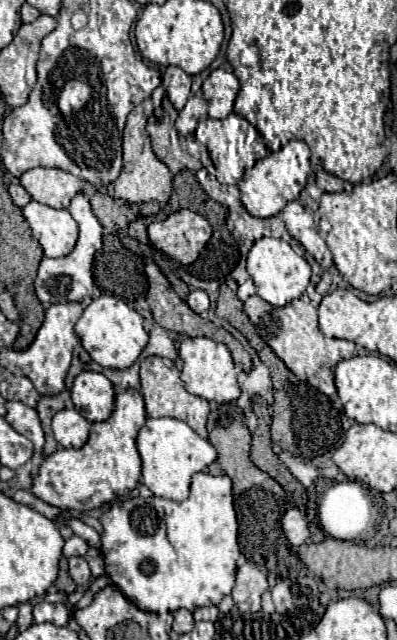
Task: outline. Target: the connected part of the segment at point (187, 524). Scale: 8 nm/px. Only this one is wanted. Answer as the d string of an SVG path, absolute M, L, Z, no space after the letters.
M195 473L191 495L181 503L161 497L115 501L111 509L101 515L101 523L101 553L107 577L125 593L125 597L129 597L129 601L137 601L141 609L149 609L153 613L175 613L177 609L195 611L197 607L219 605L223 597L231 595L241 551L237 545L237 515L233 507L231 479L227 475L215 477L211 473Z

